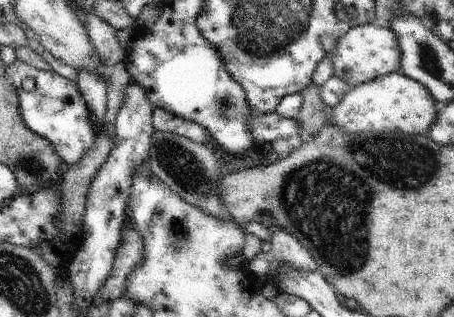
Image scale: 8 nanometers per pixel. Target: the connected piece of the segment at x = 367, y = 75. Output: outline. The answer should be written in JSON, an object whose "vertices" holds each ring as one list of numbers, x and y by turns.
{"vertices":[[373,22,359,25,346,32,331,54,334,74,354,86,398,72,401,57,400,42,394,30,389,27,377,26]]}

